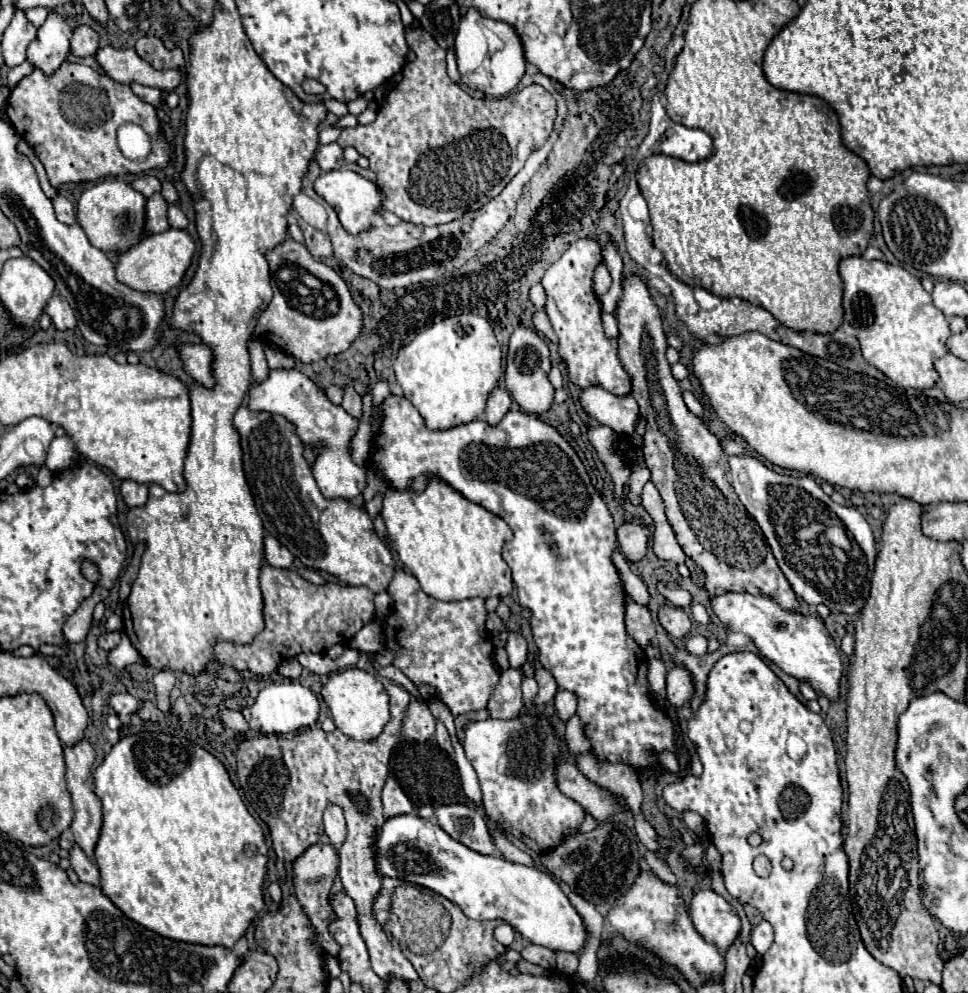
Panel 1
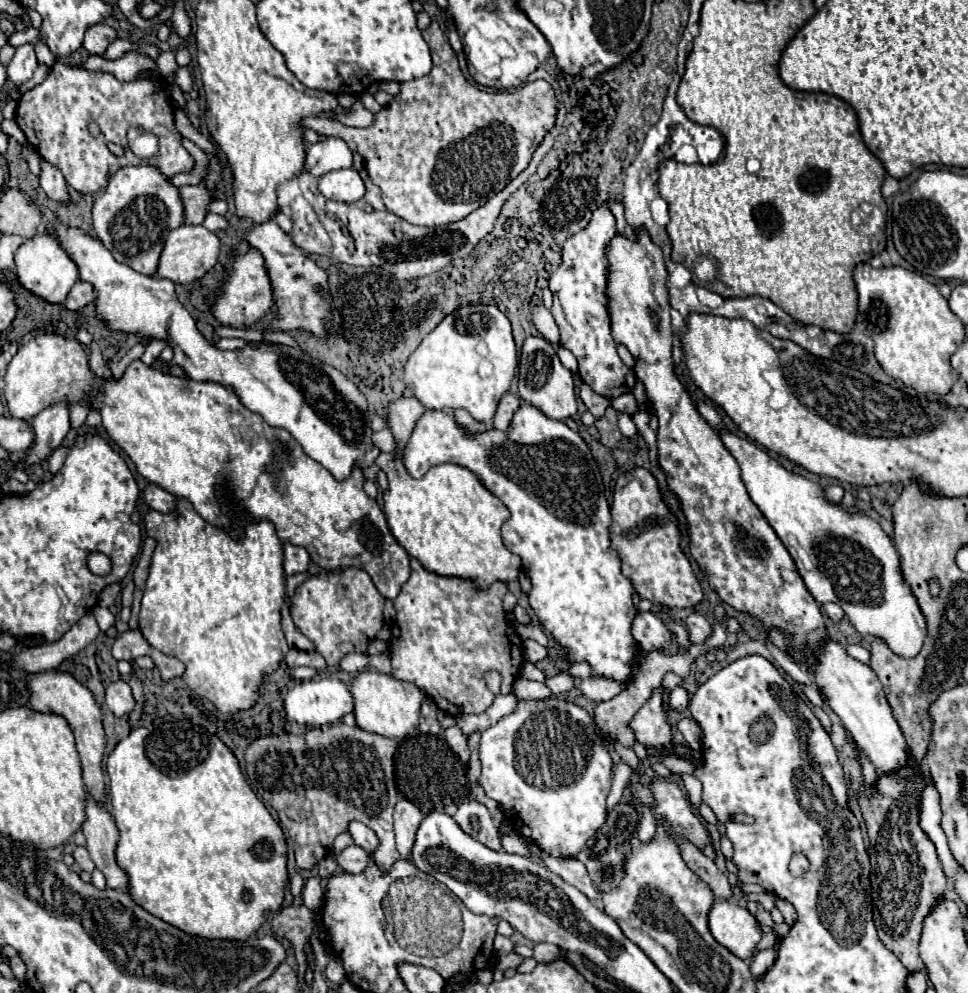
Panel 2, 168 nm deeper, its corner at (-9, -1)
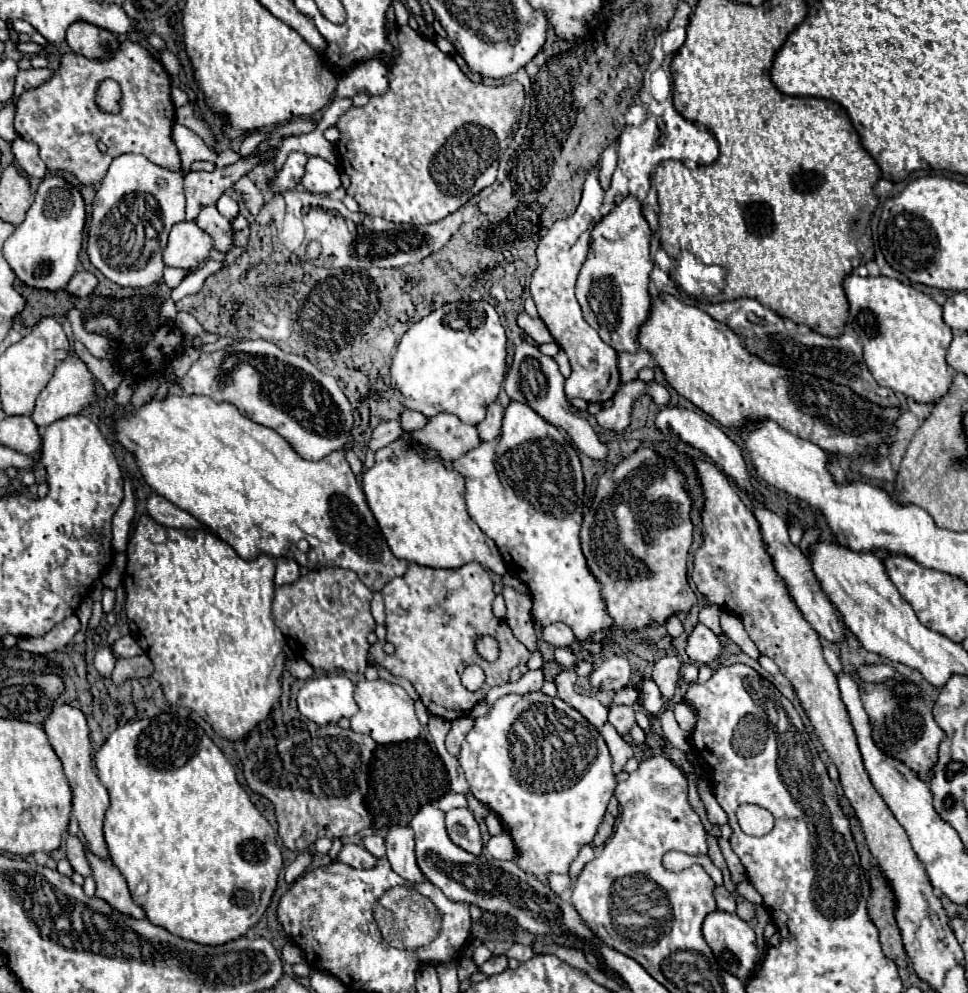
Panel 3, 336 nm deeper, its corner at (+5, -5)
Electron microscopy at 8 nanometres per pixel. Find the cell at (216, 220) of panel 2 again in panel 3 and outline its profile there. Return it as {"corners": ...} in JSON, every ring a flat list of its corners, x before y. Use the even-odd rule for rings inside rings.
{"corners":[[214,205,204,207,198,215,198,227,204,229,210,237,212,237,212,245,216,251,226,253,226,251,234,251,236,249,236,241,234,241,234,231,232,225,226,217,222,217]]}

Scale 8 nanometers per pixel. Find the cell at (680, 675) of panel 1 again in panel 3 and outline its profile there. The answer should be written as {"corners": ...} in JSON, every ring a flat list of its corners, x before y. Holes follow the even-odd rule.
{"corners":[[646,679,642,685,642,697,644,697,644,709,650,715,658,715,664,707,664,697,658,689,658,685,652,679]]}

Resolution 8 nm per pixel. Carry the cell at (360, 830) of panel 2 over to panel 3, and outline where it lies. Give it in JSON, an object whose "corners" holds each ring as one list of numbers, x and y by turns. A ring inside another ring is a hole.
{"corners":[[368,835,368,837,362,837,360,839,360,845,372,853,374,857,384,857,386,853,386,845,384,845,384,839,380,835]]}

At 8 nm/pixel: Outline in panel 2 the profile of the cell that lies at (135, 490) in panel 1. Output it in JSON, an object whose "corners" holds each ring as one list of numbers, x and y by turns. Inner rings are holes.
{"corners":[[150,483,150,485,146,487,146,491,144,491,144,499,146,499,146,503,150,505,150,509,160,511,160,513,170,513,170,511,174,511,174,509,176,509,176,503,178,503,176,495,168,493,166,489,162,489,162,487,158,487,158,485,152,485,152,483]]}

